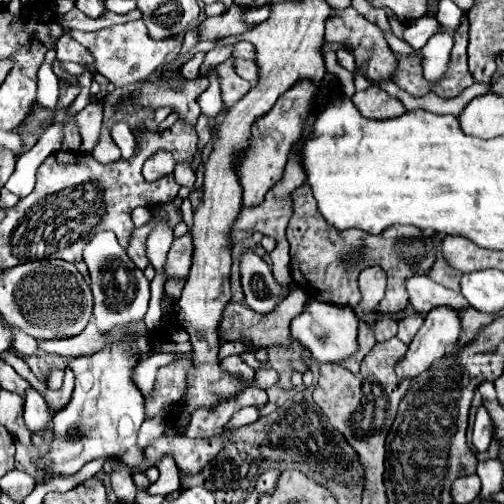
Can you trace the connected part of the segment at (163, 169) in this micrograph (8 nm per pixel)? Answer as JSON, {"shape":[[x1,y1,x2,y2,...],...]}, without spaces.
{"shape":[[166,149,156,151,144,163,144,179,146,181,156,181,156,179,172,173,174,171,174,165,176,165,176,161,174,161,174,153,172,151,166,151]]}

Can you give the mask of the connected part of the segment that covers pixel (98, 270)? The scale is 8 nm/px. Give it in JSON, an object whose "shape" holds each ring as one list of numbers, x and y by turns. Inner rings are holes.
{"shape":[[104,231,94,235,84,249,84,263,88,265,92,277,90,287,94,293,94,323,98,331,106,333,114,327,128,327,130,323,140,321,146,315,150,299,150,281,132,263,132,259,126,255,126,249,120,247,114,233]]}

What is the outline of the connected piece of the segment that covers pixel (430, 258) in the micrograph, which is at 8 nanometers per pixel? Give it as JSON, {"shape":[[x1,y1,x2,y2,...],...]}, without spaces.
{"shape":[[300,185,298,189,292,191,290,197,292,197,292,217,290,217,286,235,288,235,288,243,290,243,290,273,292,273,292,281,294,281,296,287,300,287,310,299,320,299,324,303,332,303,332,305,338,305,338,307,356,309,358,303,360,303,358,273,366,267,380,265,388,275,388,287,386,287,384,301,378,303,378,311,380,313,396,313,396,311,404,311,408,307,408,295,404,291,404,279,408,275,414,275,414,273,420,273,420,275,426,273,436,259,436,247,432,245,430,239,426,239,422,235,420,229,396,225,396,227,388,227,380,235,364,233,360,229,338,231,338,229,332,229,324,221,324,217,316,211,316,201,312,199,312,191,308,191,308,187]]}

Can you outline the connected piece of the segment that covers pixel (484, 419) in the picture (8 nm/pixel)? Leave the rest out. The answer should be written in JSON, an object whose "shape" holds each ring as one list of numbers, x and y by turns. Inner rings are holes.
{"shape":[[484,405,478,407,476,411,476,419,474,419,474,431,472,431,472,443,478,451,486,451,490,441,494,439,494,423,490,413,486,411]]}

